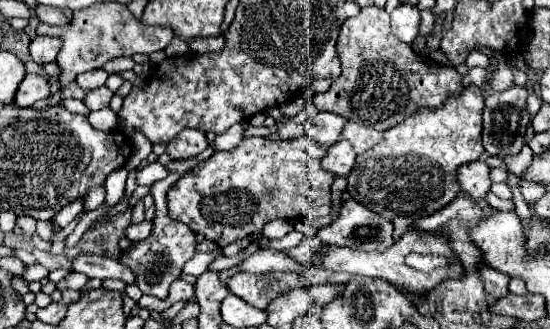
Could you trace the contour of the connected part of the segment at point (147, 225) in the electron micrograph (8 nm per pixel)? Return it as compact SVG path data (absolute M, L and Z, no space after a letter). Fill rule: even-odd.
M144 220L144 222L140 222L140 224L130 224L130 226L124 230L124 238L128 238L128 240L134 244L134 242L144 240L144 238L150 234L150 230L152 230L152 222L148 222L148 220Z

